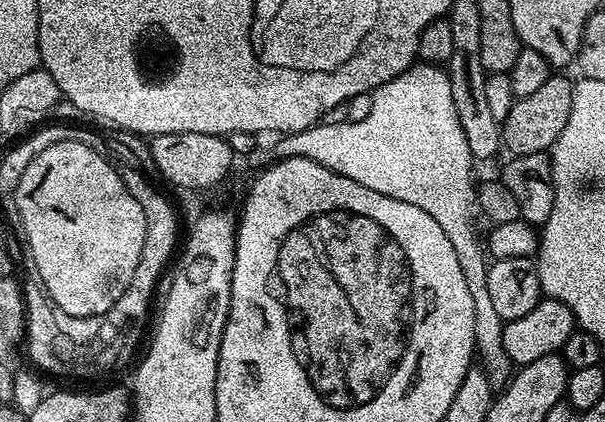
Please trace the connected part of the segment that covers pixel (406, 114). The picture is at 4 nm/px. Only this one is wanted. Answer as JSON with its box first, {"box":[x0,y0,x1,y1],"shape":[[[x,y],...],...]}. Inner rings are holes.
{"box":[278,62,512,381],"shape":[[[415,62],[409,68],[404,69],[396,78],[392,78],[392,82],[384,82],[379,88],[375,88],[372,93],[372,111],[368,114],[368,118],[356,120],[353,122],[341,122],[342,124],[326,124],[330,122],[318,122],[314,127],[299,131],[297,134],[290,134],[287,140],[282,140],[278,144],[279,157],[299,156],[300,158],[308,158],[312,162],[320,162],[320,166],[324,166],[328,170],[332,170],[336,174],[344,174],[344,178],[352,178],[352,182],[360,182],[360,186],[368,186],[368,190],[376,190],[376,194],[388,194],[388,198],[400,198],[400,202],[412,202],[412,206],[420,206],[420,210],[424,210],[424,214],[432,214],[432,218],[436,218],[436,222],[440,222],[440,230],[444,230],[444,234],[448,234],[448,242],[452,242],[452,250],[456,250],[456,254],[460,258],[460,270],[464,270],[464,282],[468,282],[468,294],[472,294],[472,310],[474,311],[474,347],[478,349],[479,355],[484,356],[482,361],[483,367],[487,370],[487,375],[491,381],[505,381],[511,375],[512,365],[506,351],[504,350],[504,342],[502,341],[502,325],[503,321],[500,314],[496,314],[490,295],[488,295],[488,278],[486,270],[488,267],[488,256],[478,245],[478,240],[474,237],[474,224],[470,219],[476,216],[476,188],[472,183],[470,185],[470,175],[474,172],[476,161],[474,155],[468,150],[468,138],[464,136],[460,118],[456,112],[456,102],[452,102],[452,86],[450,85],[450,77],[437,64],[424,64]]]}

